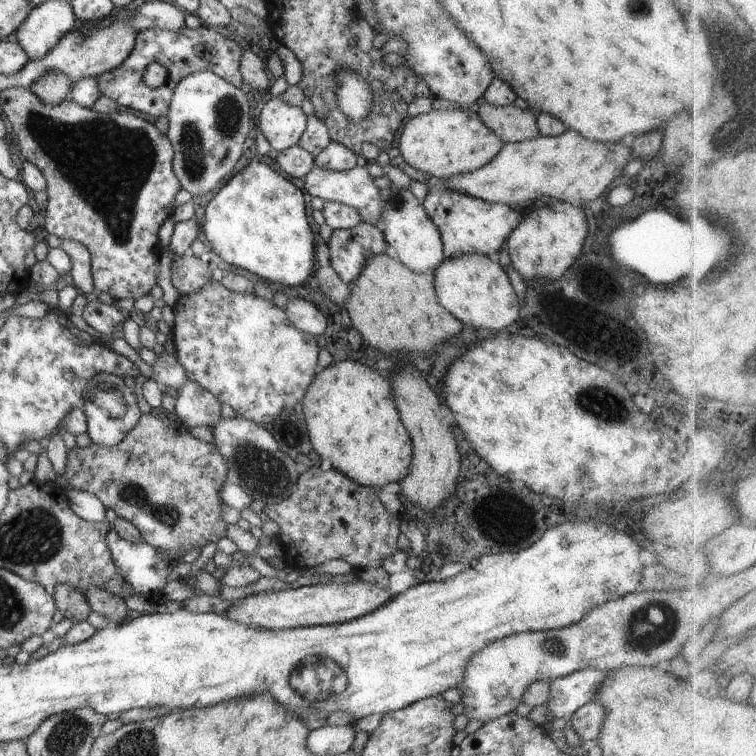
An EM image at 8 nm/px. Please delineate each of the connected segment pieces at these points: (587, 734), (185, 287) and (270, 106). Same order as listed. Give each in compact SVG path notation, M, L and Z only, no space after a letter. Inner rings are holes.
M590 700L572 713L568 722L582 742L596 741L605 717L605 708L596 700Z
M192 253L176 257L171 262L172 284L181 296L192 294L212 281L211 269Z
M278 97L268 100L255 121L271 148L282 152L298 142L307 127L307 116L300 107L286 104Z

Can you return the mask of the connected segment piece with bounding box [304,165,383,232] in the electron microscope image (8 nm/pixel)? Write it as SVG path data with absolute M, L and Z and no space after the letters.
M360 165L353 166L350 170L333 171L315 166L310 173L304 177L304 186L310 196L318 196L326 202L338 201L342 204L354 207L360 214L361 218L374 218L377 220L376 226L383 232L383 222L379 218L382 212L382 199L380 189L374 184L372 177L365 167Z

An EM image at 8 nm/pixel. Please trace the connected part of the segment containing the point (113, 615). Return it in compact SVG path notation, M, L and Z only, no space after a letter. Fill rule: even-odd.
M100 587L87 588L85 594L88 604L94 612L105 616L110 624L119 625L128 615L128 607L124 598L112 594Z

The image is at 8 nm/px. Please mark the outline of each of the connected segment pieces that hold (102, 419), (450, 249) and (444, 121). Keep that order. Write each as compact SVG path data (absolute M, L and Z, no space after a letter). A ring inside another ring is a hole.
M129 387L124 390L125 414L119 419L113 419L100 407L83 406L86 412L87 432L92 443L109 447L118 444L127 432L140 420L143 413L136 402L136 393Z
M448 187L428 190L422 206L436 225L441 236L446 259L468 253L497 256L504 240L518 226L523 214L509 206L491 203Z
M458 106L452 109L433 108L428 113L410 117L398 140L402 158L412 168L446 180L482 168L503 146L499 136L480 120L476 111Z

